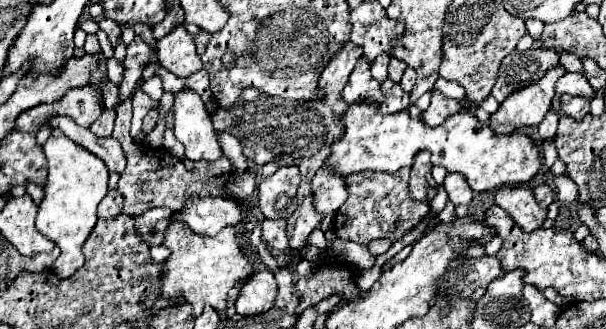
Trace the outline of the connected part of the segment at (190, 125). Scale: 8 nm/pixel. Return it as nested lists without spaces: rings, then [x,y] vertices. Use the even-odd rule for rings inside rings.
[[[183,88],[173,94],[173,100],[173,132],[185,146],[185,156],[189,160],[221,158],[223,152],[217,144],[215,128],[201,96],[189,88]]]

